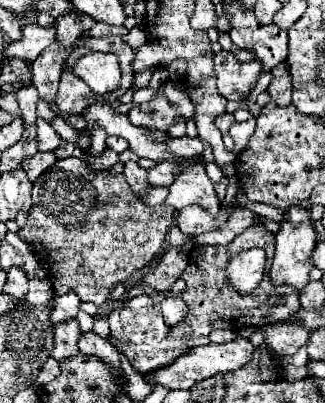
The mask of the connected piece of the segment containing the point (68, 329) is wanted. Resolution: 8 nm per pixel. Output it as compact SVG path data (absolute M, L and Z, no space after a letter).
M68 320L64 324L56 324L56 344L52 358L54 360L66 360L78 354L78 338L80 338L80 328L76 320Z

